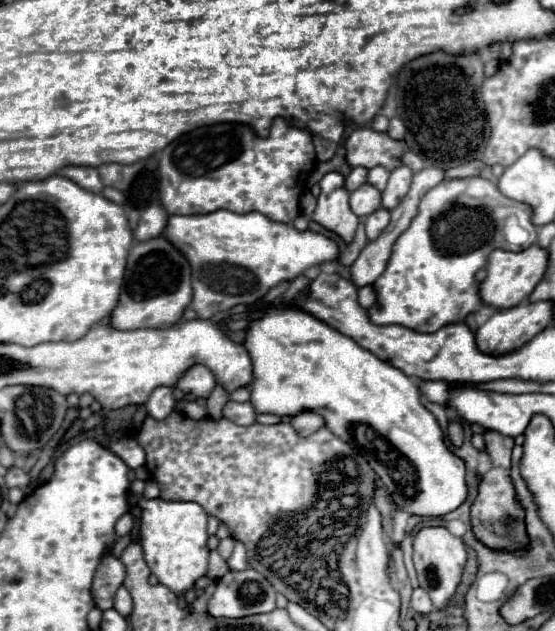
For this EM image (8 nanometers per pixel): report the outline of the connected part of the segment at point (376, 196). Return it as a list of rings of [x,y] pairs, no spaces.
[[[365,183],[351,193],[349,203],[351,203],[351,211],[357,217],[365,217],[381,207],[381,193],[375,187],[371,187],[369,183]]]

